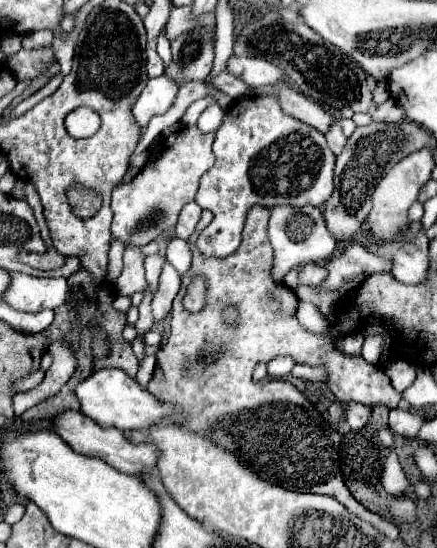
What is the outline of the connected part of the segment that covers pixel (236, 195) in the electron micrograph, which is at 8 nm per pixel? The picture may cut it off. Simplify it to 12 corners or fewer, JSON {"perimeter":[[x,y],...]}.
{"perimeter":[[272,96],[234,100],[196,202],[204,256],[250,206],[320,206],[336,156]]}

